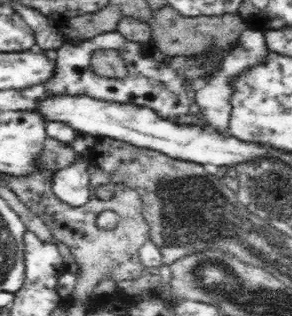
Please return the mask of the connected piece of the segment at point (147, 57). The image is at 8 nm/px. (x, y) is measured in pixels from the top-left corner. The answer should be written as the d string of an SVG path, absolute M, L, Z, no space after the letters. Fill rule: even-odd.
M117 30L101 33L80 45L64 42L57 49L55 74L45 82L23 89L20 95L23 98L31 98L34 102L55 94L85 95L109 102L147 107L154 110L161 118L175 120L183 114L188 114L191 102L183 88L183 80L175 73L168 58L169 56L163 54L151 40L144 43L131 42ZM99 49L119 51L123 55L128 73L120 79L103 78L95 74L91 69L91 56Z

